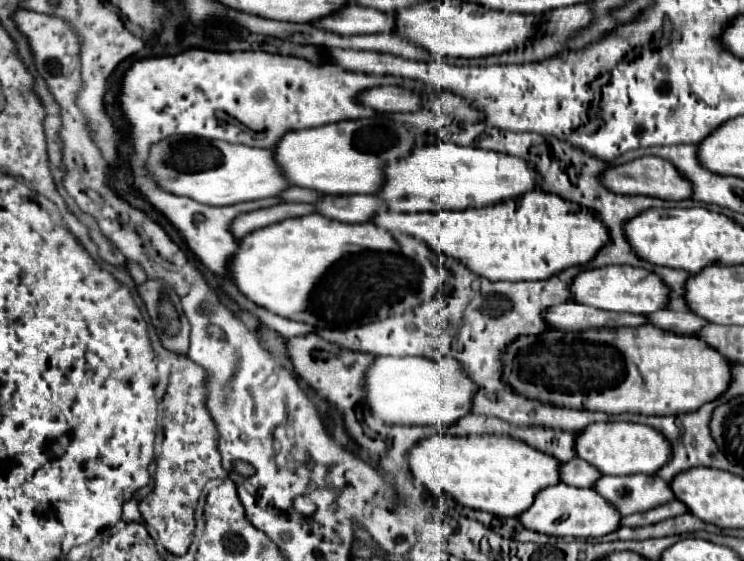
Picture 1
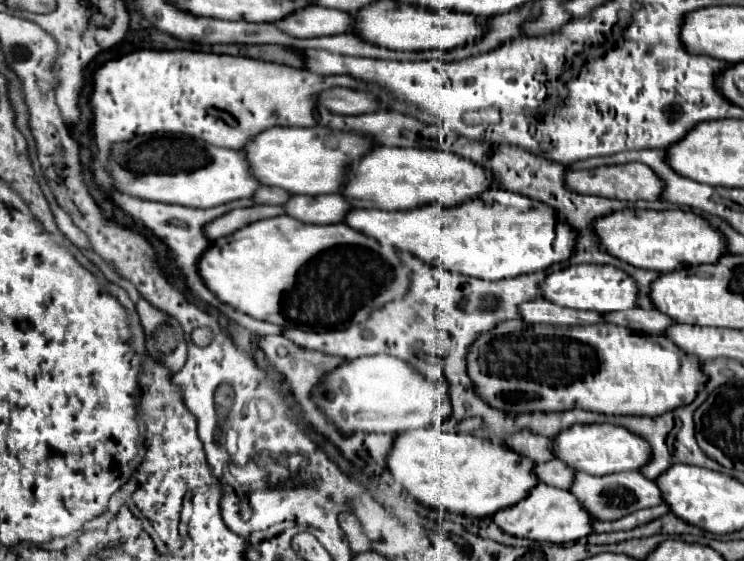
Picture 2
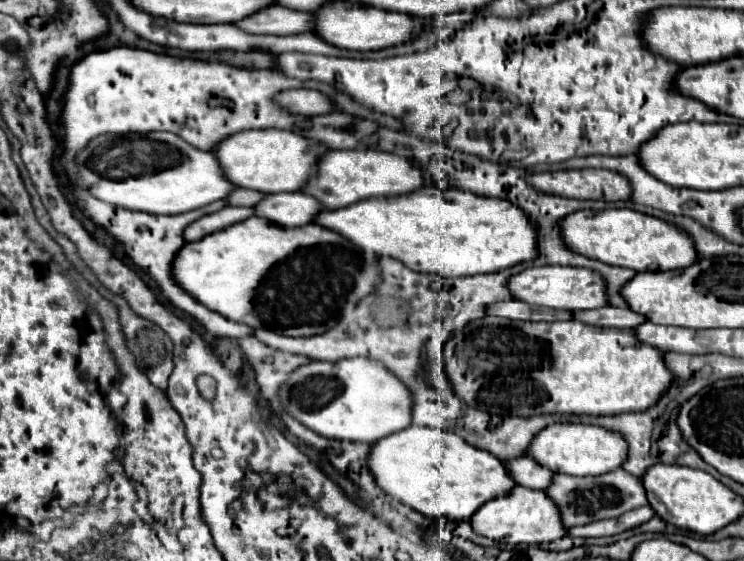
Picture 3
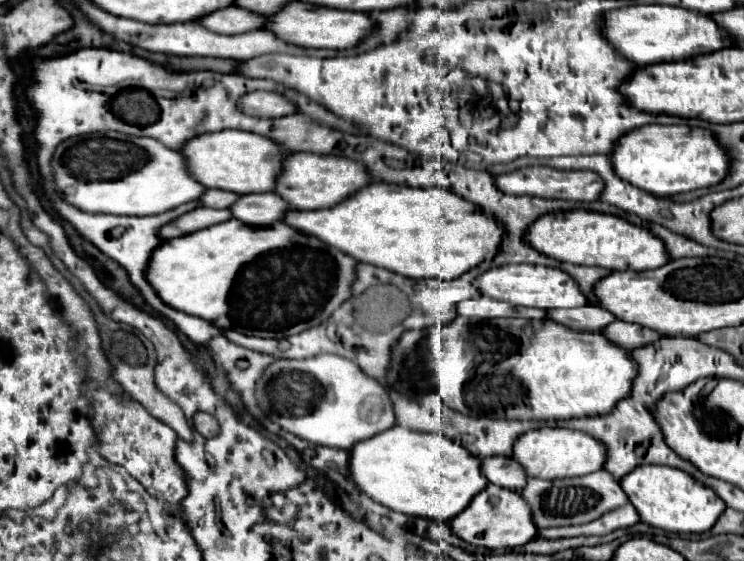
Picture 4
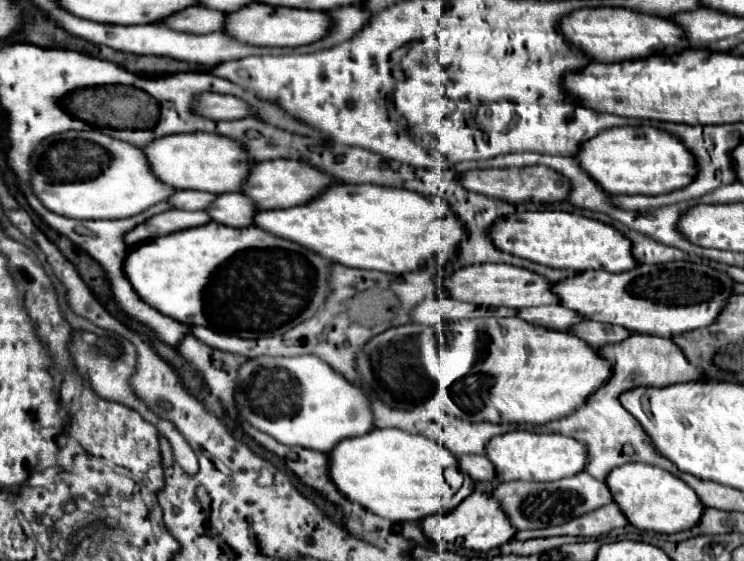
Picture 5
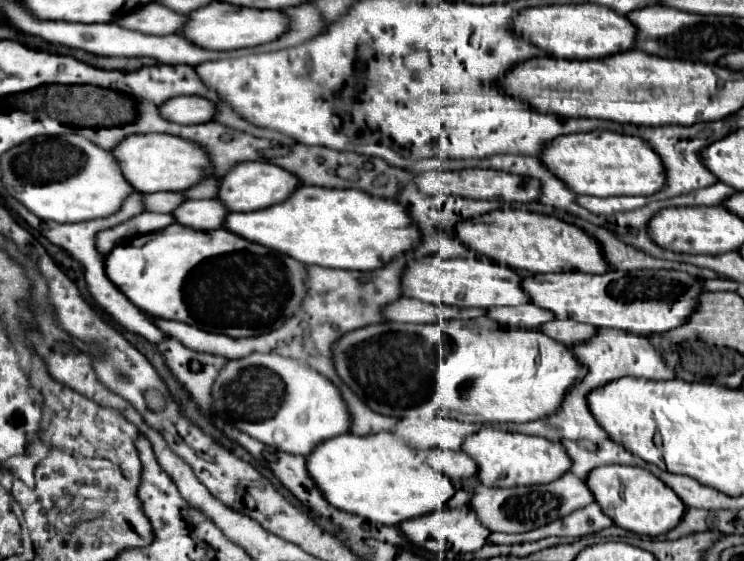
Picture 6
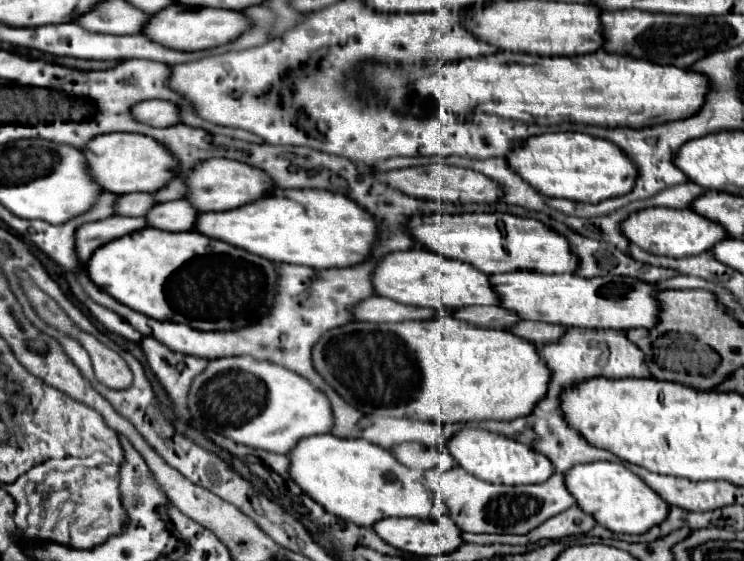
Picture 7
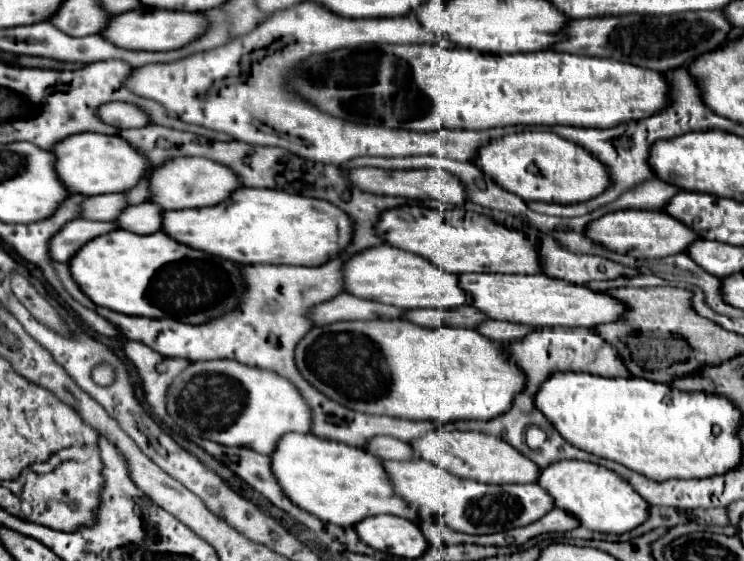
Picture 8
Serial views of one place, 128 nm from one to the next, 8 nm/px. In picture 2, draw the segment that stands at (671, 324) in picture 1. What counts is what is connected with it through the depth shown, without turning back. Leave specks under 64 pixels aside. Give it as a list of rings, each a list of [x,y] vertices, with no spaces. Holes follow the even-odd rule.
[[[640,308],[604,314],[604,322],[618,324],[618,326],[646,332],[646,334],[662,334],[670,324],[674,324],[664,314],[658,314],[658,310],[640,310]]]

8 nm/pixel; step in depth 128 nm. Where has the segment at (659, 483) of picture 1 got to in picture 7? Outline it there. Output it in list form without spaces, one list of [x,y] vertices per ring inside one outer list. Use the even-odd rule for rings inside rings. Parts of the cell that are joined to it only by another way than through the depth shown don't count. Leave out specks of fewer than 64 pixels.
[[[462,468],[452,470],[424,470],[420,472],[420,484],[426,486],[432,500],[444,502],[448,506],[450,518],[464,532],[494,532],[494,534],[528,534],[554,514],[574,506],[574,498],[568,494],[564,486],[562,474],[552,474],[542,484],[528,486],[504,486],[504,484],[488,484],[472,474],[466,474]]]

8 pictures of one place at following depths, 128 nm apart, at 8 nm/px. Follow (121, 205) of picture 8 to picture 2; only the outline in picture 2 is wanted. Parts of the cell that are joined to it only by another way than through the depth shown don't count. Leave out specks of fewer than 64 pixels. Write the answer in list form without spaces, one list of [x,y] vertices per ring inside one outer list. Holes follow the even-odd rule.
[[[260,186],[252,196],[252,200],[256,204],[282,204],[282,202],[286,202],[286,198],[290,198],[290,194],[286,190],[268,188],[268,186]]]

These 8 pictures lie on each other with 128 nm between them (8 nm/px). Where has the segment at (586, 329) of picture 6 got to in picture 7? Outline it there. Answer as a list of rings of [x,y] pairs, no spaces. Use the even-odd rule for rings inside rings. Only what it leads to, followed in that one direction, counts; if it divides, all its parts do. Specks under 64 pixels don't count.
[[[518,322],[510,328],[510,334],[516,334],[532,344],[542,344],[562,336],[564,330],[564,326],[546,326],[546,322]]]

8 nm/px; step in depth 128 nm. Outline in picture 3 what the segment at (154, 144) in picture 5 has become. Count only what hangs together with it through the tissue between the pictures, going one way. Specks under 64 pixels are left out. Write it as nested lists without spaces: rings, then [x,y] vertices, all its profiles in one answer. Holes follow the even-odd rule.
[[[246,130],[232,134],[214,146],[214,156],[226,178],[238,188],[270,192],[298,192],[306,178],[310,178],[314,160],[324,154],[326,148],[318,146],[314,140],[304,138],[290,130]]]

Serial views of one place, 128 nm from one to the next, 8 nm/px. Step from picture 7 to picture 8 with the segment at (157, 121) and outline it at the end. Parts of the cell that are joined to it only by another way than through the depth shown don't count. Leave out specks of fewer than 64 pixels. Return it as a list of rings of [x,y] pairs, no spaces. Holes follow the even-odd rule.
[[[126,102],[102,104],[98,108],[98,116],[102,122],[116,128],[142,128],[148,124],[148,116],[140,108]]]

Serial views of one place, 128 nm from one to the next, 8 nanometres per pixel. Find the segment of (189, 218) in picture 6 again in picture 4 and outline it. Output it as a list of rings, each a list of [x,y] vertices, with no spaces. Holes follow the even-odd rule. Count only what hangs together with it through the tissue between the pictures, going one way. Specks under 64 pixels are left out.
[[[272,192],[264,194],[242,194],[232,206],[232,218],[248,226],[268,226],[282,218],[282,210],[290,210],[282,198]]]

